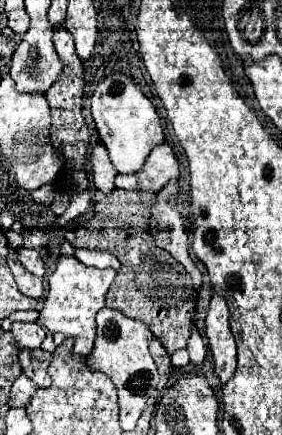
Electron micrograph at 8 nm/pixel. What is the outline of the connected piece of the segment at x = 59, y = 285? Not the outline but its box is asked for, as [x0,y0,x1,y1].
[40,257,116,355]

